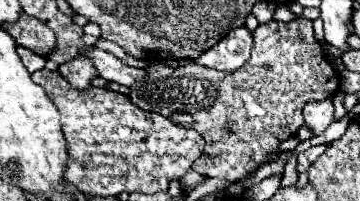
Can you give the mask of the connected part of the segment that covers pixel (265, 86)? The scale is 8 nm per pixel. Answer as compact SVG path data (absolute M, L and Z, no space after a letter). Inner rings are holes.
M303 16L287 23L269 21L253 31L255 43L251 49L251 59L241 69L233 73L223 73L201 67L197 63L179 65L177 69L157 63L147 71L147 77L143 81L137 81L129 89L129 99L143 111L159 113L181 127L201 133L201 137L205 139L205 151L193 163L193 169L197 173L221 177L227 181L239 181L269 153L273 153L279 143L287 141L297 133L297 129L303 125L303 107L307 101L325 99L339 91L339 75L327 61L327 55L315 41L313 33L313 23Z

